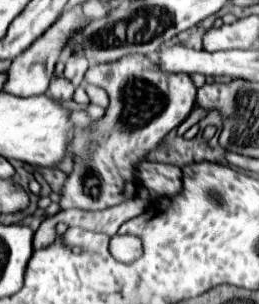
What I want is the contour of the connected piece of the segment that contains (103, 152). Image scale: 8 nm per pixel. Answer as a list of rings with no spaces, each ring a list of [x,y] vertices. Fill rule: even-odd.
[[[127,54],[117,62],[103,62],[91,66],[85,74],[85,82],[105,88],[109,94],[109,106],[99,120],[93,120],[89,128],[77,128],[73,132],[73,150],[69,156],[73,158],[73,170],[65,182],[63,196],[59,206],[79,208],[79,210],[105,210],[117,206],[129,198],[137,196],[139,182],[135,178],[135,164],[143,160],[143,156],[153,150],[169,130],[177,128],[193,110],[195,104],[195,86],[191,86],[191,78],[187,74],[169,74],[153,66],[151,60],[141,60],[141,54]]]

